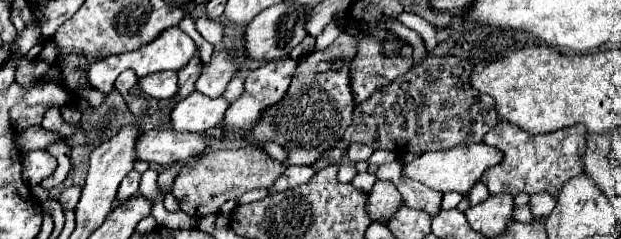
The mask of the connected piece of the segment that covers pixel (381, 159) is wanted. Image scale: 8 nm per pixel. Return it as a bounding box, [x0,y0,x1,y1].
[367,150,395,166]

